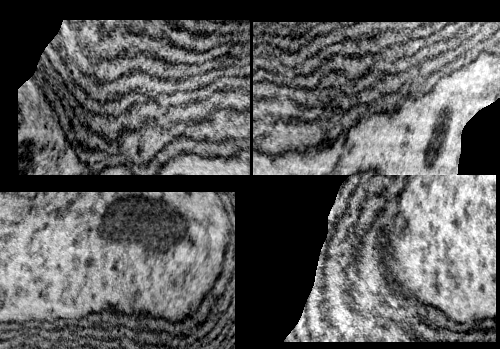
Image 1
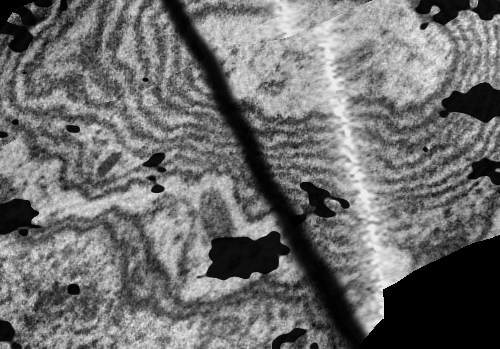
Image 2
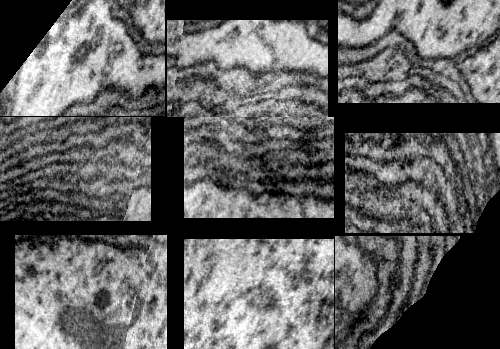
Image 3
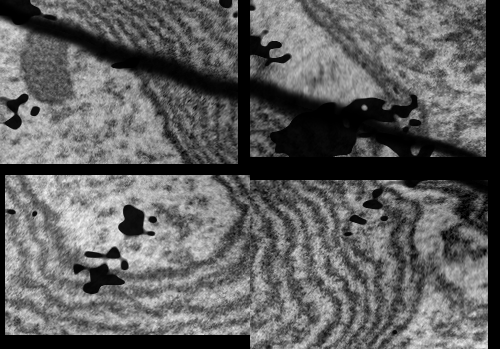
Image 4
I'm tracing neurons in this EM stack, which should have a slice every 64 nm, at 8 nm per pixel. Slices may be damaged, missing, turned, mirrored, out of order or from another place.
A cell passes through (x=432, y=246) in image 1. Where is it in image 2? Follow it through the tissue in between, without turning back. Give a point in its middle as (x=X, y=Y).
(x=291, y=59)

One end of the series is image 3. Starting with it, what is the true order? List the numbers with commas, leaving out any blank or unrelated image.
3, 1, 4, 2

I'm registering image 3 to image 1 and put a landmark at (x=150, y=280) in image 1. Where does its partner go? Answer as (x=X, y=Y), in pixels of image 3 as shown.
(x=86, y=284)

